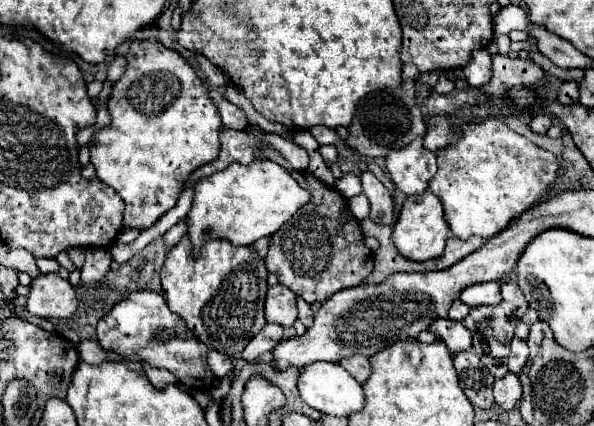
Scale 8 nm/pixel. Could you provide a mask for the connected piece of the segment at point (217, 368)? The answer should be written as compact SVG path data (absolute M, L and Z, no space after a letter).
M209 351L207 361L209 361L209 369L217 377L225 377L229 371L233 371L233 359L229 355L219 353L219 351Z

